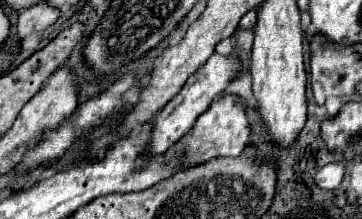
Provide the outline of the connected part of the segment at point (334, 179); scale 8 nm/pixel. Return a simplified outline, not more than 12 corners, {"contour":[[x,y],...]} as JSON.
{"contour":[[342,163],[322,167],[318,187],[336,189],[342,183]]}

